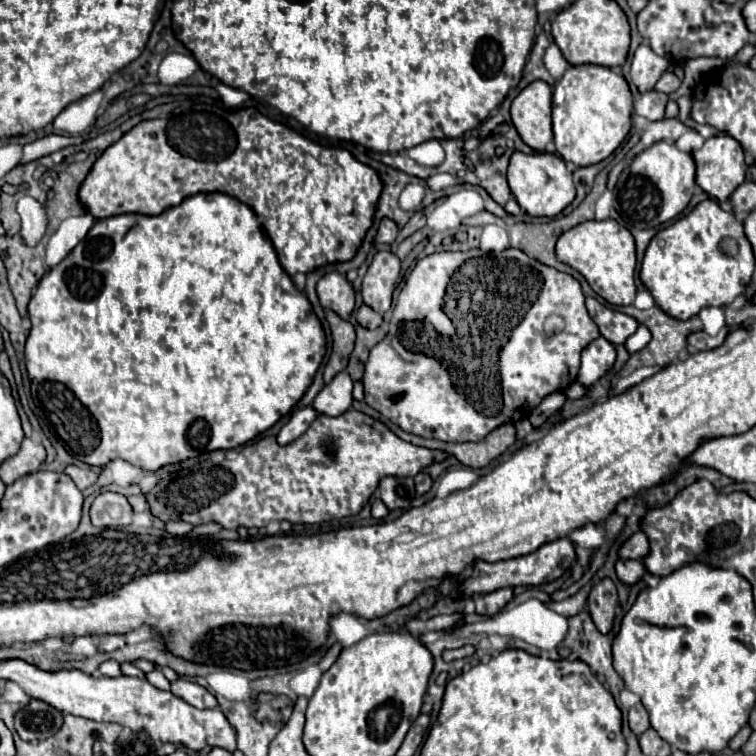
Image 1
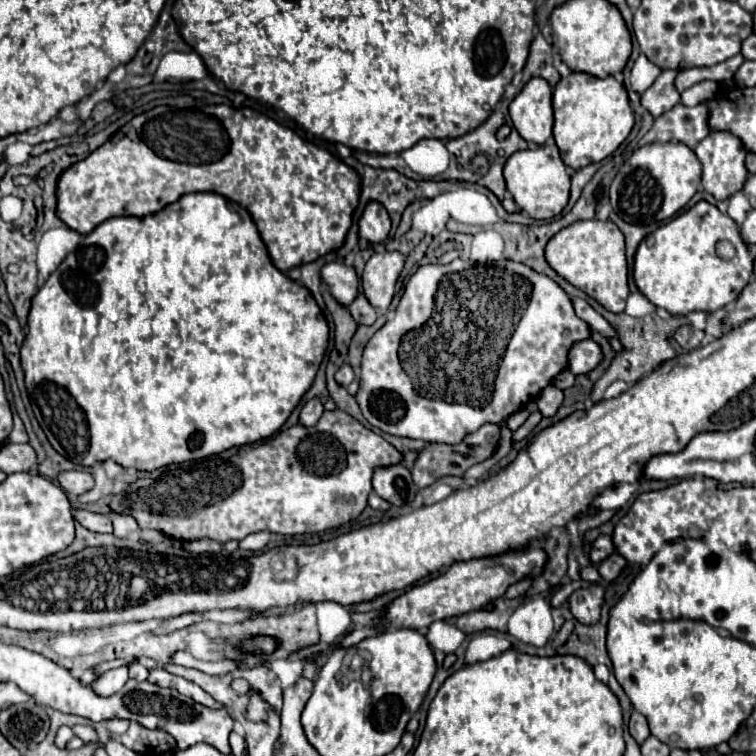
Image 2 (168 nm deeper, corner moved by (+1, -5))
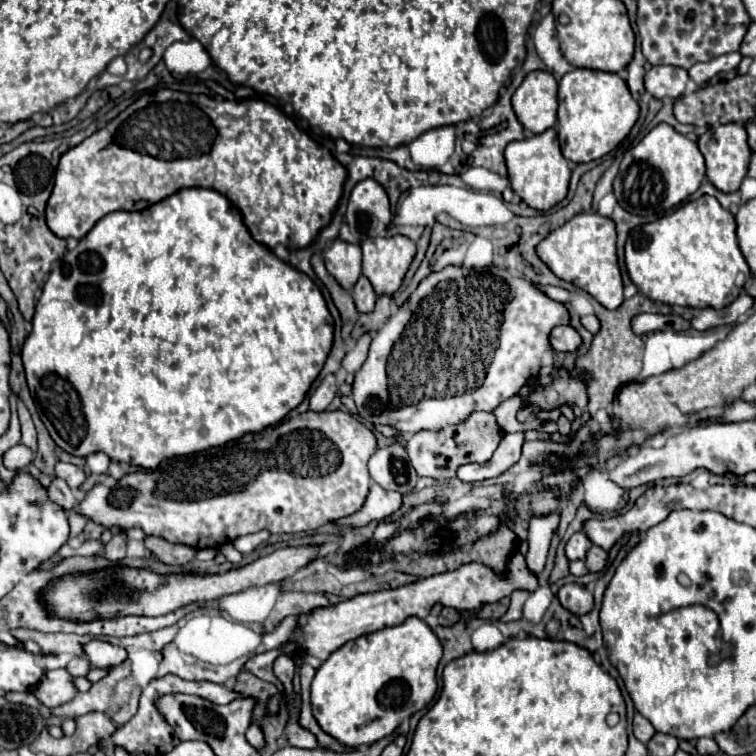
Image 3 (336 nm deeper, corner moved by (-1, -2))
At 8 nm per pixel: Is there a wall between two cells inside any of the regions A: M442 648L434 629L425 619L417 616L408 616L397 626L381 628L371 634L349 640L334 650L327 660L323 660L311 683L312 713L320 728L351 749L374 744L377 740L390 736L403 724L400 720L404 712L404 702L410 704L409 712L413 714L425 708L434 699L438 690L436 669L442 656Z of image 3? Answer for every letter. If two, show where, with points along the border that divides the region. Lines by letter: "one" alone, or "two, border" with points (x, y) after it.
A: one

